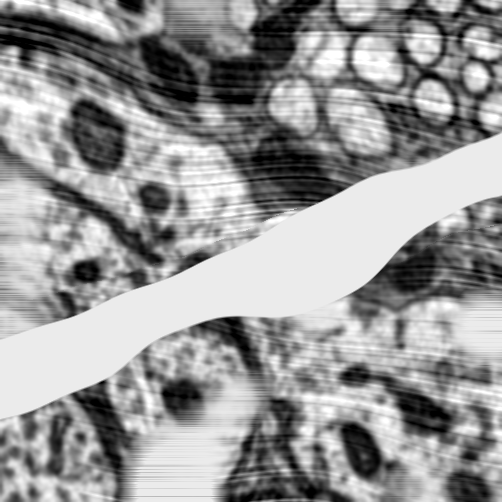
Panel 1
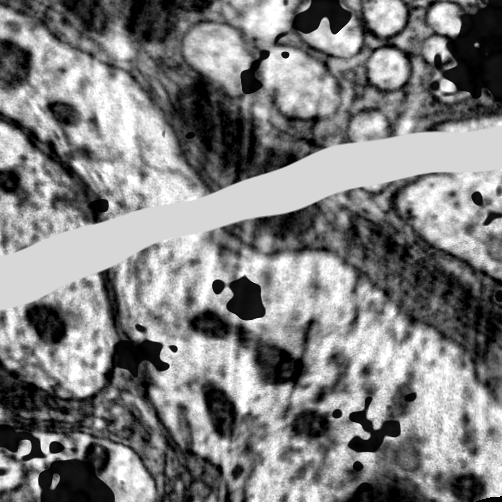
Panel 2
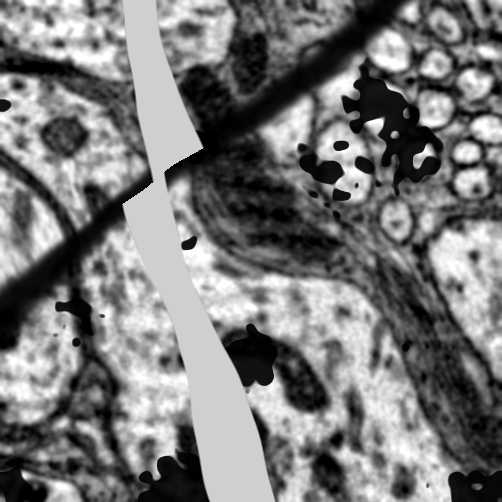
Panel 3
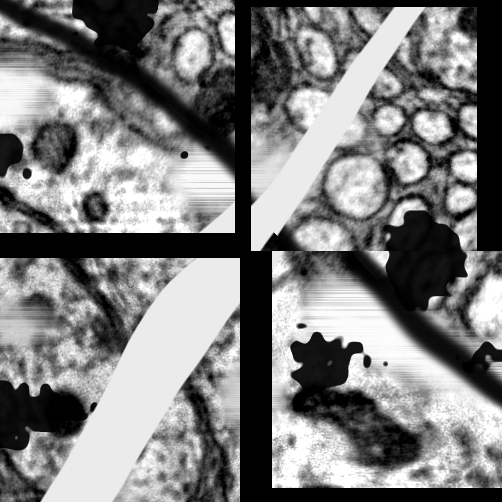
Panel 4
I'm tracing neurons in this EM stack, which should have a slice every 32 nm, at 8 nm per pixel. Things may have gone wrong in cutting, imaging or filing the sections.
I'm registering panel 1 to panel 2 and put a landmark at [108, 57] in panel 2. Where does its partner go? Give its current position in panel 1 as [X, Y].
[200, 127]

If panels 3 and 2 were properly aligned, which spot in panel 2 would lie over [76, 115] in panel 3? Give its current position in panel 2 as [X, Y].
[11, 34]

